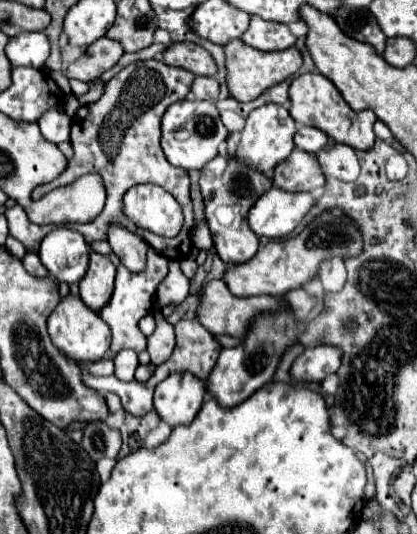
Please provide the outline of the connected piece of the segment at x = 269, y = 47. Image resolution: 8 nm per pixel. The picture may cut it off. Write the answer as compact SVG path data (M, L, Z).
M251 17L249 29L241 37L247 45L261 51L281 51L295 45L297 37L283 23L267 23L259 17Z

